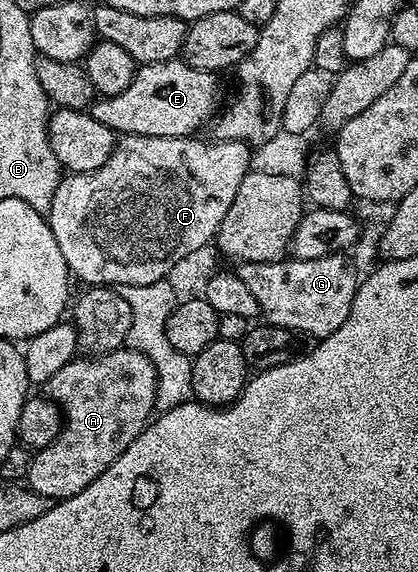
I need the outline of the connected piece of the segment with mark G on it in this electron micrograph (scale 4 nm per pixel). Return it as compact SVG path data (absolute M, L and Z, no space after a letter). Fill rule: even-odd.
M337 254L317 260L285 258L274 262L246 262L235 269L235 274L254 294L260 307L259 315L267 323L282 326L304 338L316 336L315 339L321 341L350 318L358 275L348 258Z

